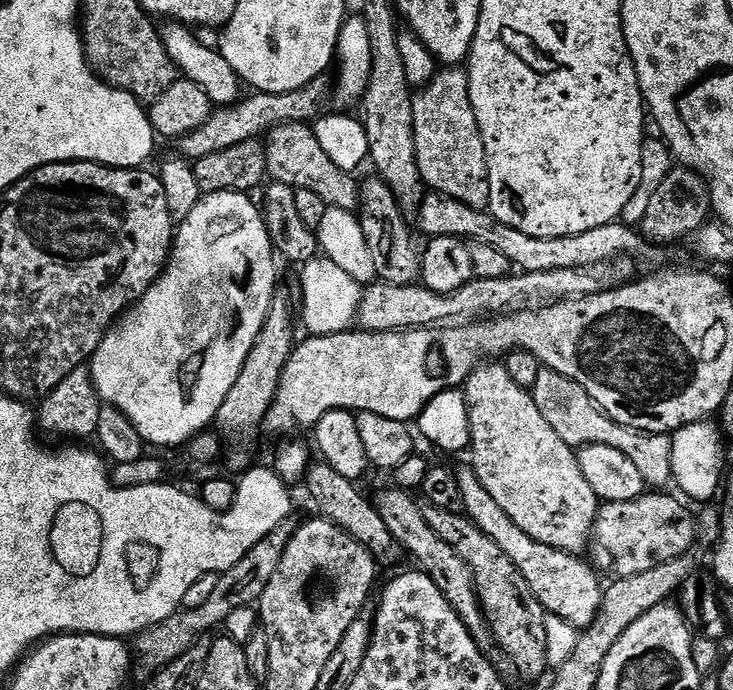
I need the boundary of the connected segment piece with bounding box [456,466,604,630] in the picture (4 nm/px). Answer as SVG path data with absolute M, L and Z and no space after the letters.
M464 466L464 469L459 469L456 477L458 486L462 490L464 515L475 522L478 530L482 530L482 534L494 538L494 542L498 542L502 554L506 554L506 558L510 558L510 562L514 562L514 566L518 566L526 586L530 586L534 598L538 598L545 613L568 620L577 630L591 626L604 597L604 588L602 583L600 584L599 578L596 577L597 569L591 563L588 565L580 560L582 558L579 555L546 546L542 542L530 538L526 534L526 530L514 526L514 522L508 517L506 510L502 510L502 506L498 506L498 502L494 502L494 498L490 498L486 486L482 486L482 482L478 482L476 472L472 467Z

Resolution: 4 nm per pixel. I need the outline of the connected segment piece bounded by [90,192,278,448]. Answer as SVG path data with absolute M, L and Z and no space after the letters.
M208 192L190 210L190 218L179 221L174 232L174 243L168 257L167 265L160 276L146 290L142 299L133 304L115 324L109 328L104 335L104 341L98 346L98 350L92 355L90 367L92 371L93 384L97 388L97 394L107 407L122 410L130 422L134 422L134 430L142 437L145 445L157 444L160 448L172 448L175 444L187 445L193 436L200 435L215 421L222 402L226 402L226 394L230 394L230 386L242 374L242 366L246 362L246 354L254 346L258 334L262 330L262 322L266 322L266 314L270 314L270 302L276 296L278 285L276 285L276 260L272 239L264 225L264 217L261 209L252 201L251 195L242 192Z

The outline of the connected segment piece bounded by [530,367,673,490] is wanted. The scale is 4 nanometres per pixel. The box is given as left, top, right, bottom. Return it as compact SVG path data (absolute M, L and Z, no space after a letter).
M541 367L538 374L538 382L530 389L538 410L542 410L542 418L546 418L548 425L554 429L554 434L562 438L573 450L579 450L591 444L602 446L614 446L614 450L622 450L634 466L638 466L645 485L660 490L663 484L671 485L673 475L671 470L671 446L672 439L663 432L639 432L633 428L622 426L614 422L603 410L593 402L590 394L578 386L570 378L558 374L554 370Z

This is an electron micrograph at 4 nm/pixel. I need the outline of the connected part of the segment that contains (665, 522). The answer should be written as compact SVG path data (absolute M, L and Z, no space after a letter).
M645 494L637 500L630 502L607 502L599 505L596 513L596 521L592 523L592 535L590 537L590 552L596 555L594 564L597 569L609 568L613 577L629 576L630 574L642 574L642 570L650 570L662 562L670 562L679 556L689 555L693 551L692 543L698 540L698 520L684 504L679 504L672 496L660 496L664 494Z

